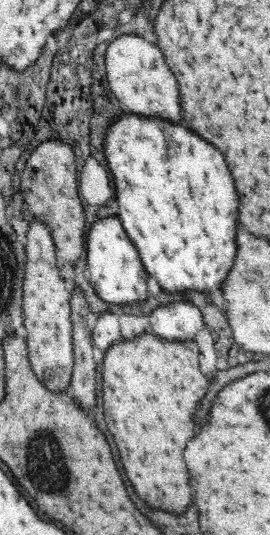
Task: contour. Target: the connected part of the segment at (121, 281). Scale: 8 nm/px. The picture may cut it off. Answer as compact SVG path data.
M115 216L99 217L90 227L85 243L88 256L90 284L100 299L107 304L120 306L130 303L142 303L149 297L147 273L133 241L128 237L120 219Z

